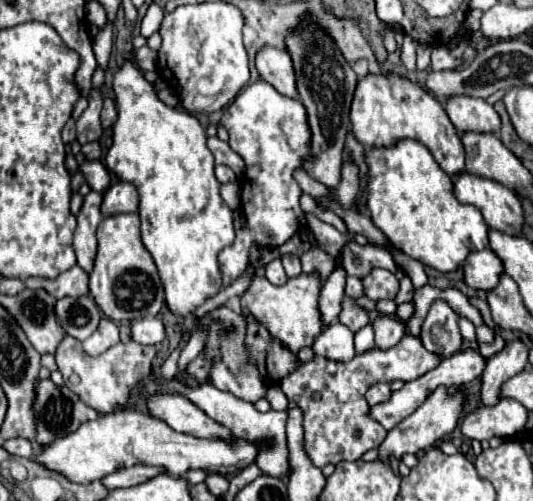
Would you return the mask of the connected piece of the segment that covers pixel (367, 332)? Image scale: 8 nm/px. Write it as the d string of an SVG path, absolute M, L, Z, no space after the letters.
M365 325L355 333L355 351L365 353L369 349L375 349L375 339L373 339L371 325Z

